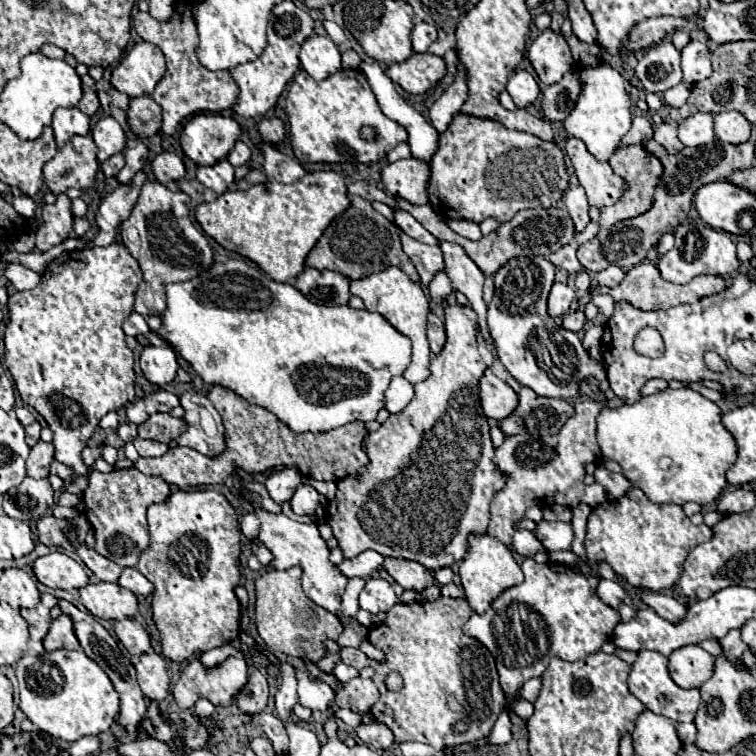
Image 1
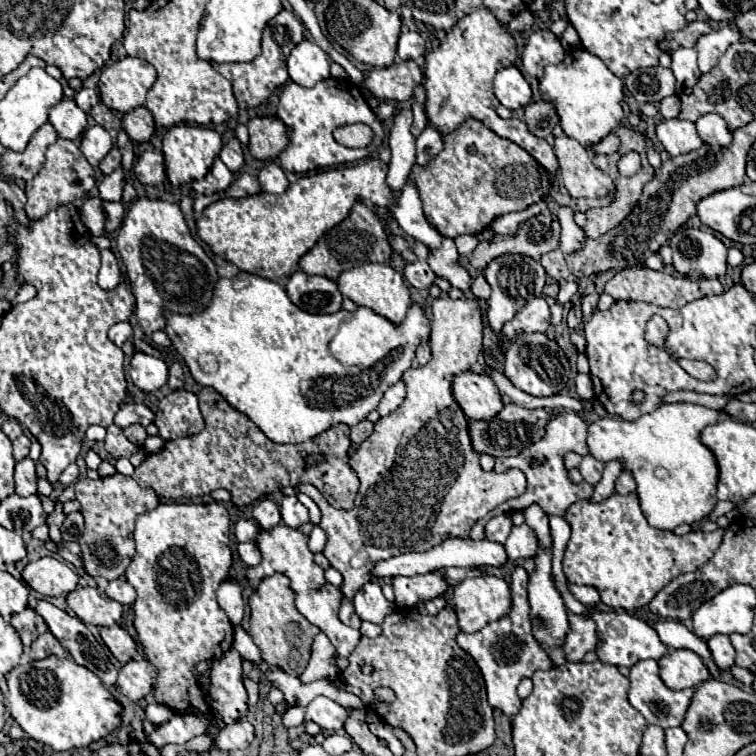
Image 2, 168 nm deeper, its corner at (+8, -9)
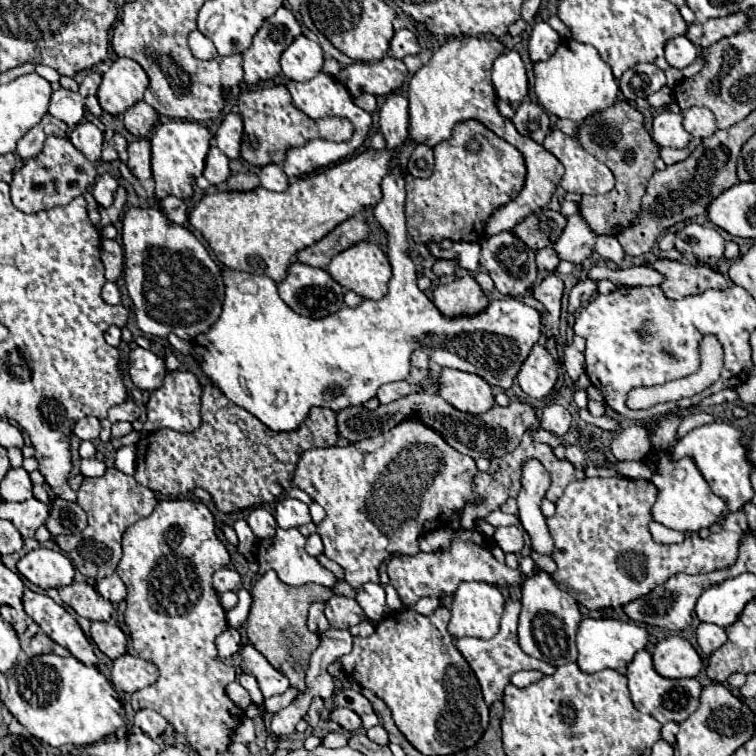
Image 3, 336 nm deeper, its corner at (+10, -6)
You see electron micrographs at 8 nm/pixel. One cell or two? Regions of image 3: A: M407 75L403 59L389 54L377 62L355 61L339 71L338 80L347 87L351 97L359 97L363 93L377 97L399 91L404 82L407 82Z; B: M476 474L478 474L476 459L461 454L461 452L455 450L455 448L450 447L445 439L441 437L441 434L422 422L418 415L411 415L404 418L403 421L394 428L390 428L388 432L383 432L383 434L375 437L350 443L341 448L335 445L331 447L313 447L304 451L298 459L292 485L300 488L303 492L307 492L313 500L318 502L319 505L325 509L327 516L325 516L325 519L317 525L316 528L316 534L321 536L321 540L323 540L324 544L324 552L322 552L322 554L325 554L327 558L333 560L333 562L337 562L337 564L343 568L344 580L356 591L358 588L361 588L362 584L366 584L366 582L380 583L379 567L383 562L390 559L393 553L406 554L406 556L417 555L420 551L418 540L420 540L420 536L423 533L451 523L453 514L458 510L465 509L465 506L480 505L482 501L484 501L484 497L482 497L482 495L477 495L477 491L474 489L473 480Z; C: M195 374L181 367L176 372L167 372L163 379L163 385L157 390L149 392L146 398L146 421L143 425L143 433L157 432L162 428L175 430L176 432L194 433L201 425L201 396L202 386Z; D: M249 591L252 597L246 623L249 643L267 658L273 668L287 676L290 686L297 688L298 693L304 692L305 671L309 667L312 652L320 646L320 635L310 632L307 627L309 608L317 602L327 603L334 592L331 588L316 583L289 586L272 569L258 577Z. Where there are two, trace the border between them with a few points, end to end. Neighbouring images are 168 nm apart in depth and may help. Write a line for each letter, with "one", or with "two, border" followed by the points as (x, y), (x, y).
A: one
B: one
C: one
D: one

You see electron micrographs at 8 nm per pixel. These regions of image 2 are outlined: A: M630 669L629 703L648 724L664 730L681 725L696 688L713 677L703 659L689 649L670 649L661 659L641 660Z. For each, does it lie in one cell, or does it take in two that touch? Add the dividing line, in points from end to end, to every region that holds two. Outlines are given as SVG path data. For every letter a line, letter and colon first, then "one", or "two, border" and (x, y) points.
A: two, border (657, 660), (659, 676), (670, 688), (695, 688)

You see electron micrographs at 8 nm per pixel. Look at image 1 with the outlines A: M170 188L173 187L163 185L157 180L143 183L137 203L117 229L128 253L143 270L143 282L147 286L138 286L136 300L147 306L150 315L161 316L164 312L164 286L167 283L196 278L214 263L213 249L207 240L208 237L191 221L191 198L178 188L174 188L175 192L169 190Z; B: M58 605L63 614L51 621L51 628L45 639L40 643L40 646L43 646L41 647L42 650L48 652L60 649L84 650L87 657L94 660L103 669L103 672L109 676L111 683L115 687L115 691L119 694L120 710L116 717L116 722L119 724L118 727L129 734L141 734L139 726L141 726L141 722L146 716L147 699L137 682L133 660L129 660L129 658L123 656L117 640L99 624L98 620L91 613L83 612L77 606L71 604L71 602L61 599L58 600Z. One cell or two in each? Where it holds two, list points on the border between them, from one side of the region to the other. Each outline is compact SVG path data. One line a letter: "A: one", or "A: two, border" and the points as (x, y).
A: one
B: two, border (63, 613), (72, 620), (74, 635), (81, 648)

